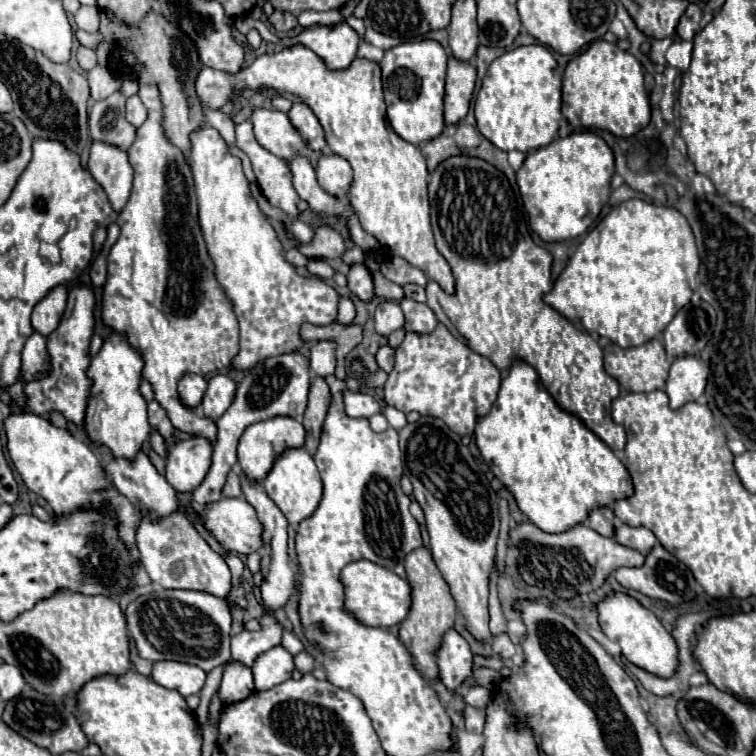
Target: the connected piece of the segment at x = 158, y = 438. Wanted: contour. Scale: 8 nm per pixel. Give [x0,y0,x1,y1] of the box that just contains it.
[150,429,166,459]

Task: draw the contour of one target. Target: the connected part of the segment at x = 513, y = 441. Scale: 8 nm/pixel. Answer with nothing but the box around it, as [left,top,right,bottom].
[474,361,632,533]

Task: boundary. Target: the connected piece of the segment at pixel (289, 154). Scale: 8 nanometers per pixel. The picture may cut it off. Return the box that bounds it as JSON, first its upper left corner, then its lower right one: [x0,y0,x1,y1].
[250,109,308,161]

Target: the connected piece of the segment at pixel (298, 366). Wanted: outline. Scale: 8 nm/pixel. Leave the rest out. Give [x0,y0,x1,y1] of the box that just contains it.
[192,353,310,507]

